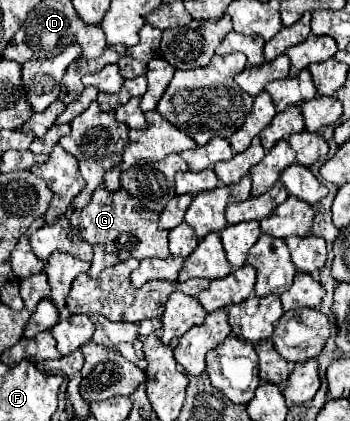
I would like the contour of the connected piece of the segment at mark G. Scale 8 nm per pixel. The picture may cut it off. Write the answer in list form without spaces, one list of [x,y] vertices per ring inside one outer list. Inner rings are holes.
[[[100,184],[92,192],[90,202],[82,210],[76,210],[70,216],[70,222],[72,222],[72,228],[78,230],[80,236],[86,242],[90,242],[92,246],[102,244],[110,254],[116,254],[120,260],[128,260],[128,258],[144,260],[144,258],[168,258],[170,256],[170,252],[168,252],[168,232],[164,232],[164,230],[158,228],[158,218],[160,218],[158,212],[146,210],[146,206],[138,198],[132,198],[128,194],[128,190],[124,190],[122,186],[118,190],[108,190],[104,184]]]

